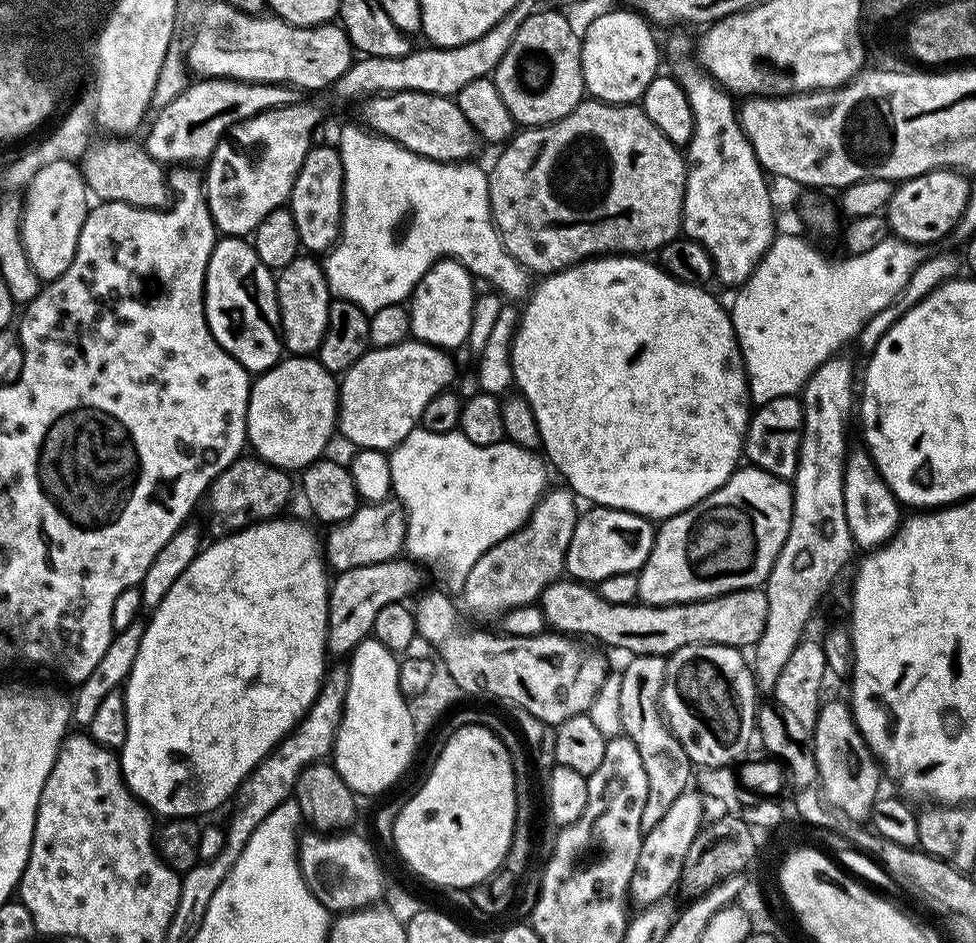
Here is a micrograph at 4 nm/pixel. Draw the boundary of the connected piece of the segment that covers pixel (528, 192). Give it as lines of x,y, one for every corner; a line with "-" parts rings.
585,98
570,114
552,124
528,126
517,131
516,135
499,149
500,157
493,162
488,172
488,193
490,194
490,210
492,221
496,224
506,250
529,273
551,274
569,268
571,264
580,264
583,260
591,260
598,256
613,254
652,254
667,246
681,235
684,218
684,183
688,177
686,156
677,145
670,142
650,122
643,107
631,104
605,104
602,100

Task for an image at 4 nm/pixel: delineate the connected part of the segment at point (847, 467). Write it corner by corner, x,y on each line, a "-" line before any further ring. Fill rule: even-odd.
851,449
844,464
843,504
846,506
847,525
853,541
864,550
872,550
891,540
902,522
899,500
886,486
876,463
867,449

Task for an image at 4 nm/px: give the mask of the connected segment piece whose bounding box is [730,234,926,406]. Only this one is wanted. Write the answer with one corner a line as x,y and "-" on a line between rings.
777,235
730,303
751,403
759,406
774,398
803,393
810,374
822,362
843,353
866,322
906,290
910,274
918,270
925,255
919,244
889,238
866,254
831,260
800,236

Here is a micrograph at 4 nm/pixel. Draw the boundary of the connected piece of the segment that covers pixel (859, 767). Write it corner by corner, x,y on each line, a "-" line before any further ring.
828,698
821,703
816,728
810,732
810,743
816,759
820,790
828,807
839,815
841,812
845,821
867,821
881,791
882,769
862,738
852,717
852,709
845,701
843,704
840,700

